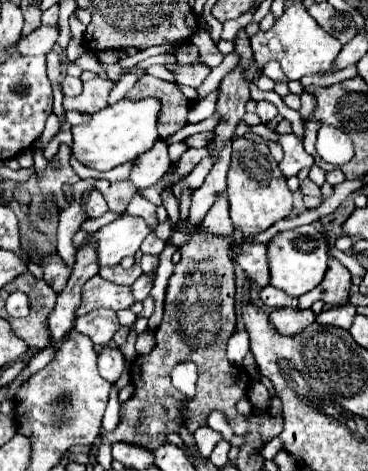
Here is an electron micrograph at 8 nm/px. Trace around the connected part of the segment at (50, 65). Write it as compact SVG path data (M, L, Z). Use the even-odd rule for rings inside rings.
M51 51L51 53L47 55L47 75L49 75L49 79L53 81L53 85L59 83L59 75L61 75L61 57L59 57L55 51Z

